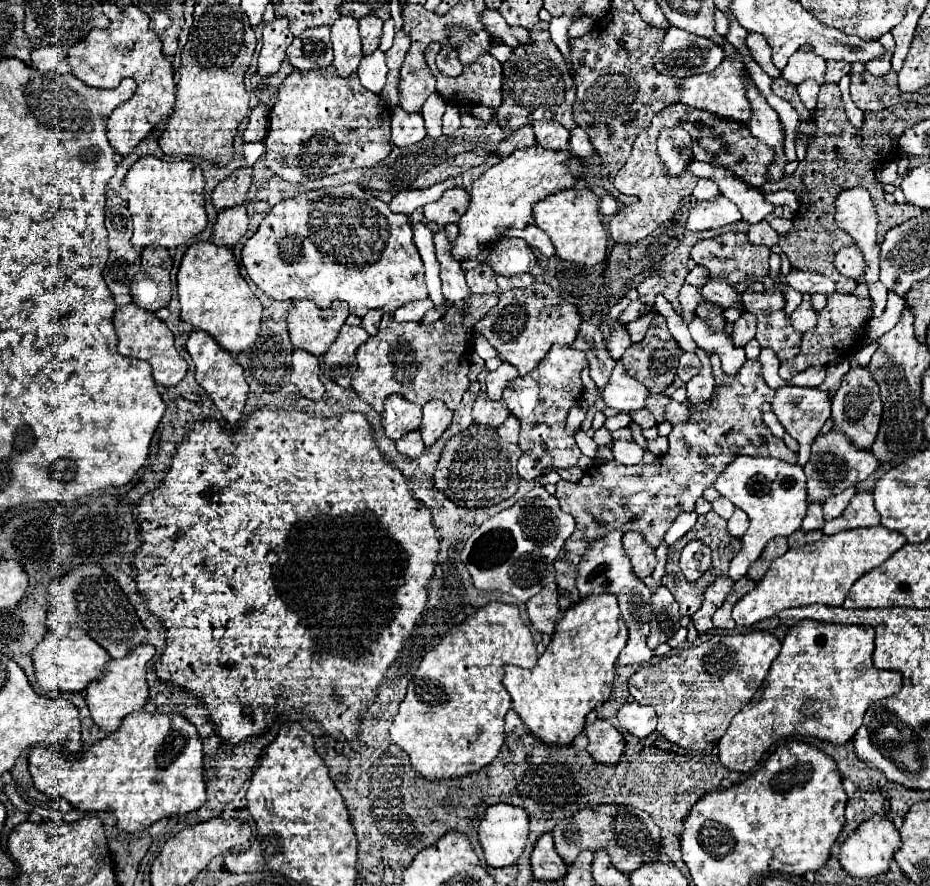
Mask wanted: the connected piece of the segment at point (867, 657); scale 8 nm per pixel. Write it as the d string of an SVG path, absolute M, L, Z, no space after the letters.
M799 621L789 629L783 639L779 657L773 661L763 685L731 721L727 733L719 741L719 759L731 771L751 771L761 755L781 737L787 735L811 735L835 745L847 743L861 727L863 715L871 703L889 697L901 689L903 675L899 671L881 671L873 667L873 639L875 629L871 625L839 625L821 621Z

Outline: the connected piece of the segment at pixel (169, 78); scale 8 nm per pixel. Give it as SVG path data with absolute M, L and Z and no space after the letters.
M103 3L103 11L111 19L111 25L107 29L93 29L83 41L75 43L67 53L67 61L73 67L73 75L91 87L113 89L121 83L123 77L137 81L135 95L121 107L117 107L115 113L107 119L107 139L113 149L125 157L141 139L151 133L157 123L173 113L173 67L161 53L161 41L149 27L149 17L139 7L129 5L121 11L111 3Z

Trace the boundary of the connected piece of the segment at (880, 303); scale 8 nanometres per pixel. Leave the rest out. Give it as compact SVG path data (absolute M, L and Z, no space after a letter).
M877 281L877 283L869 285L869 295L875 299L875 301L873 301L873 303L875 303L875 307L873 307L873 315L875 315L875 317L879 317L879 315L885 311L885 303L887 303L887 289L885 289L885 285L883 285L881 281Z

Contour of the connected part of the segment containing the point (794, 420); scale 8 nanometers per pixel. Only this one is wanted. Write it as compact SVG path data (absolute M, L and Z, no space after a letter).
M781 387L775 391L775 397L771 401L771 411L777 415L777 419L781 421L781 425L785 427L785 431L797 439L799 443L799 451L797 451L797 465L805 465L809 459L809 449L813 439L819 435L823 423L829 419L831 415L831 401L827 397L827 391L819 391L815 387Z

